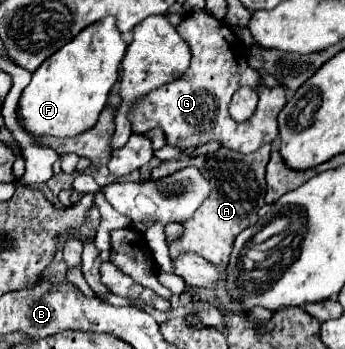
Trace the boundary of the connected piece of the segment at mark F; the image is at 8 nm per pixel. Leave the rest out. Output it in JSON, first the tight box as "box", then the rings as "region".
{"box":[17,16,127,138],"region":[[[111,16],[79,32],[69,44],[57,50],[33,72],[31,82],[17,104],[23,128],[35,138],[69,138],[93,128],[107,104],[109,90],[119,80],[119,64],[125,56],[125,48],[127,44],[115,26],[115,18]]]}

